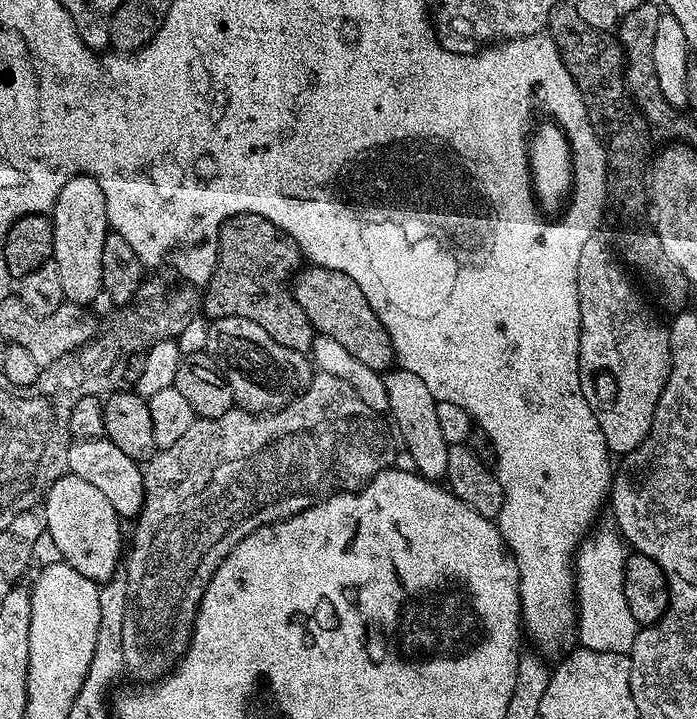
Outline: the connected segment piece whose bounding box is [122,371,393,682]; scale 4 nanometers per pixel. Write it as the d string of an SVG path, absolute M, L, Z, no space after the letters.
M317 371L312 381L308 383L308 387L299 393L295 400L290 401L281 412L253 414L243 410L233 410L213 420L193 419L190 430L186 430L186 434L182 434L182 438L178 438L174 446L159 449L152 459L143 465L144 503L134 520L136 533L132 536L132 553L129 556L127 553L126 556L128 585L126 586L125 621L122 622L122 658L127 675L132 675L136 680L152 680L148 682L156 682L169 675L174 662L183 657L192 642L192 627L196 624L196 615L202 598L206 594L206 586L210 586L218 566L222 566L230 550L234 550L234 546L238 546L242 538L246 538L263 524L276 524L279 520L290 518L314 506L319 500L336 495L337 492L355 494L364 489L381 470L393 463L392 440L388 437L388 432L380 420L383 419L374 410L370 410L370 406L366 406L362 398L358 398L358 394L354 394L354 390L349 384L342 382L342 378L334 378L334 374Z

